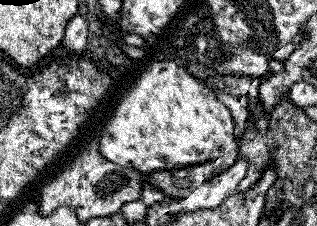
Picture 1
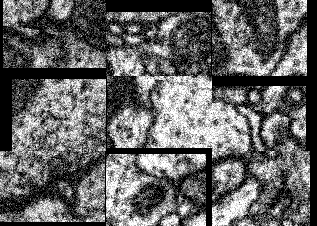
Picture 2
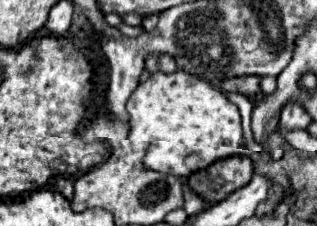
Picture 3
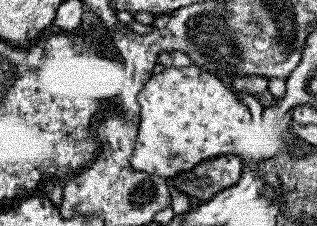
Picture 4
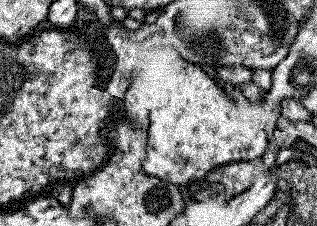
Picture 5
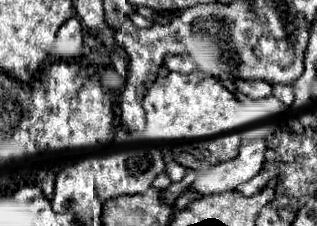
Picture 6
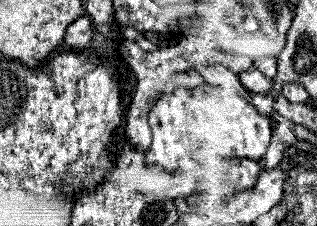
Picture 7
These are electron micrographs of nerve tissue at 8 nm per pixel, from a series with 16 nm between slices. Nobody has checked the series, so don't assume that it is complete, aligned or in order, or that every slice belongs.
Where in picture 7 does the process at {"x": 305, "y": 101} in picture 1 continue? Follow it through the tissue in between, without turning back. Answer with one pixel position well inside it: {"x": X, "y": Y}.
{"x": 293, "y": 92}

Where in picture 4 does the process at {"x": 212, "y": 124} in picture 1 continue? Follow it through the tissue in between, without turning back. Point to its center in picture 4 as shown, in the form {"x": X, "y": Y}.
{"x": 187, "y": 116}

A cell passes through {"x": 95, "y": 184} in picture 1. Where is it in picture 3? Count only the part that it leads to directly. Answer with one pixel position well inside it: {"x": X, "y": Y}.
{"x": 122, "y": 187}

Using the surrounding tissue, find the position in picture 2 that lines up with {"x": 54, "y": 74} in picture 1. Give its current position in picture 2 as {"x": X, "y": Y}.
{"x": 57, "y": 42}

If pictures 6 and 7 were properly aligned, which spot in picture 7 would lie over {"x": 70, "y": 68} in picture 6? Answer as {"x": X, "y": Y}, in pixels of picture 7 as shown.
{"x": 78, "y": 58}

